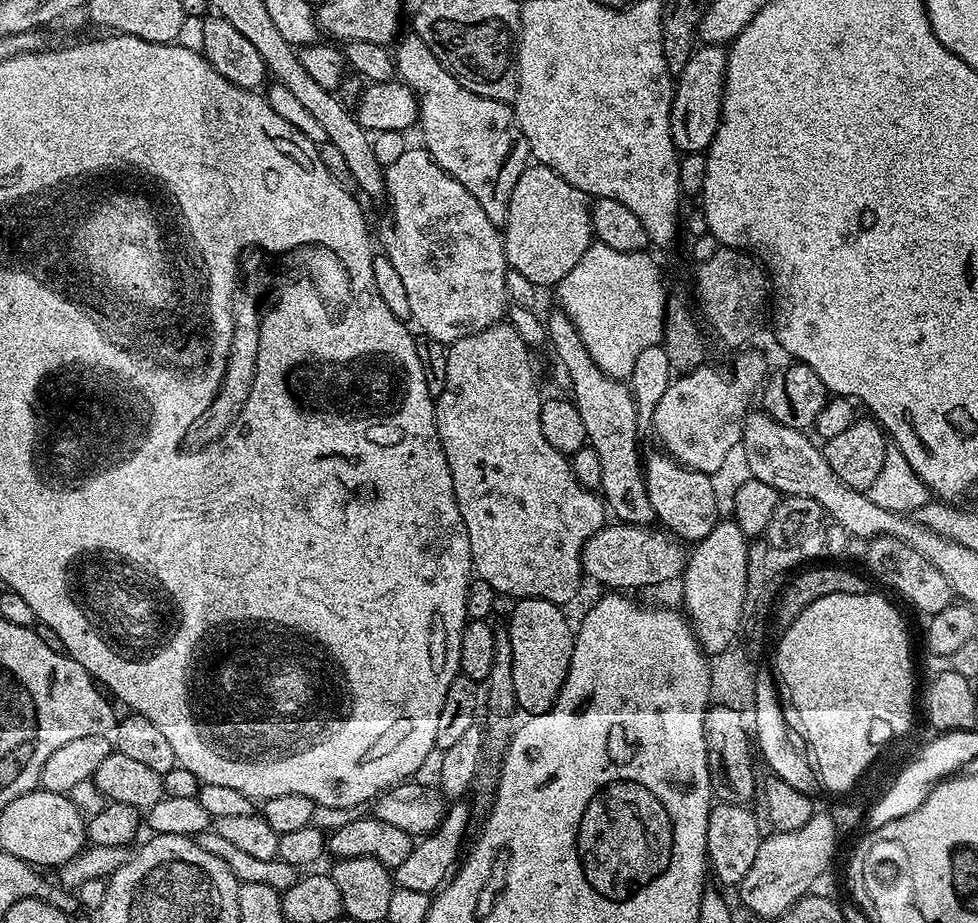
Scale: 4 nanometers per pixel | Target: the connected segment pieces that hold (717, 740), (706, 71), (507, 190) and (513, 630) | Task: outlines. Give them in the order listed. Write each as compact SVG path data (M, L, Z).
M713 703L706 717L706 731L708 761L712 771L712 791L715 799L726 804L751 805L755 798L758 775L756 775L756 764L752 761L754 740L750 735L750 724L745 713L732 710L729 706Z
M705 44L689 55L686 70L682 70L682 74L675 77L670 110L670 134L677 153L704 152L712 145L712 139L720 125L727 61L727 51L721 45Z
M415 34L401 35L394 44L394 59L396 61L396 76L403 83L407 84L418 96L418 129L424 135L422 141L432 161L442 170L449 172L486 210L486 218L494 222L497 226L503 226L508 220L508 211L510 210L510 194L514 194L514 185L518 178L522 178L524 169L529 167L530 153L528 143L522 134L522 130L516 121L516 113L503 100L491 100L482 98L482 94L474 94L474 90L466 90L459 82L449 74L434 58L430 46L422 42L422 38Z
M526 598L516 600L513 605L506 631L510 638L516 706L521 713L537 716L554 706L566 682L572 657L574 628L568 625L564 617L565 609L549 600Z

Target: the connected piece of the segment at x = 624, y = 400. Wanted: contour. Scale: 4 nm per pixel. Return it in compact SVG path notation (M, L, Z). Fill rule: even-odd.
M555 310L546 316L548 340L550 348L556 351L558 359L564 363L568 371L568 380L572 383L571 399L578 406L578 414L582 414L582 422L586 425L588 444L598 450L598 458L602 465L602 482L599 491L607 511L612 512L617 521L625 524L651 525L656 520L654 506L650 506L650 494L646 494L642 452L636 449L636 428L638 417L636 400L631 387L625 381L608 376L590 358L590 350L586 350L586 342L582 342L582 334L570 322L564 311Z

